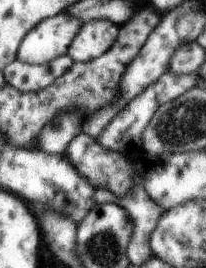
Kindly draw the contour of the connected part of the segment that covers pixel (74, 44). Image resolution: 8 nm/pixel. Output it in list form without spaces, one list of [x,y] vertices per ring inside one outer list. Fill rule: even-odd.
[[[109,20],[84,22],[69,46],[67,55],[74,62],[88,62],[101,57],[117,39],[120,26]]]

